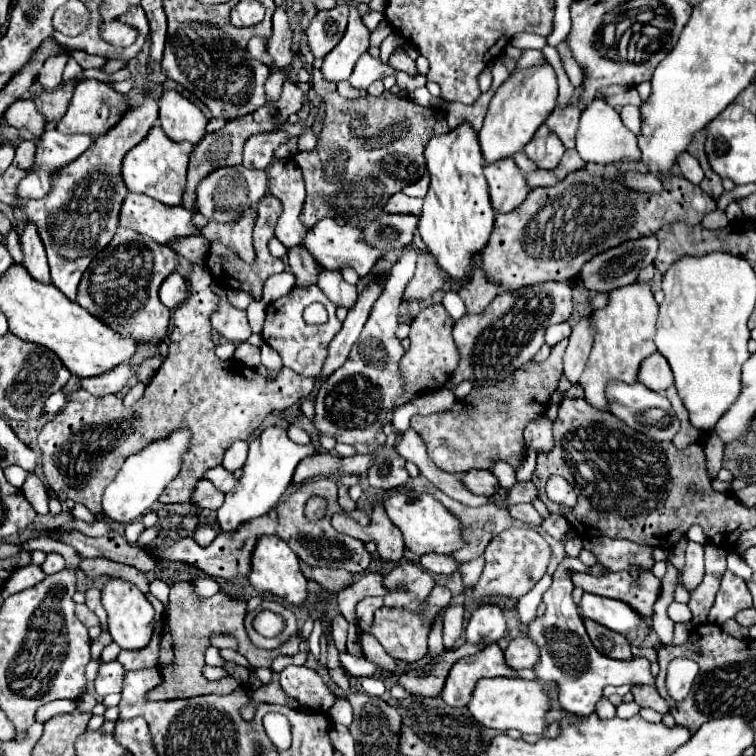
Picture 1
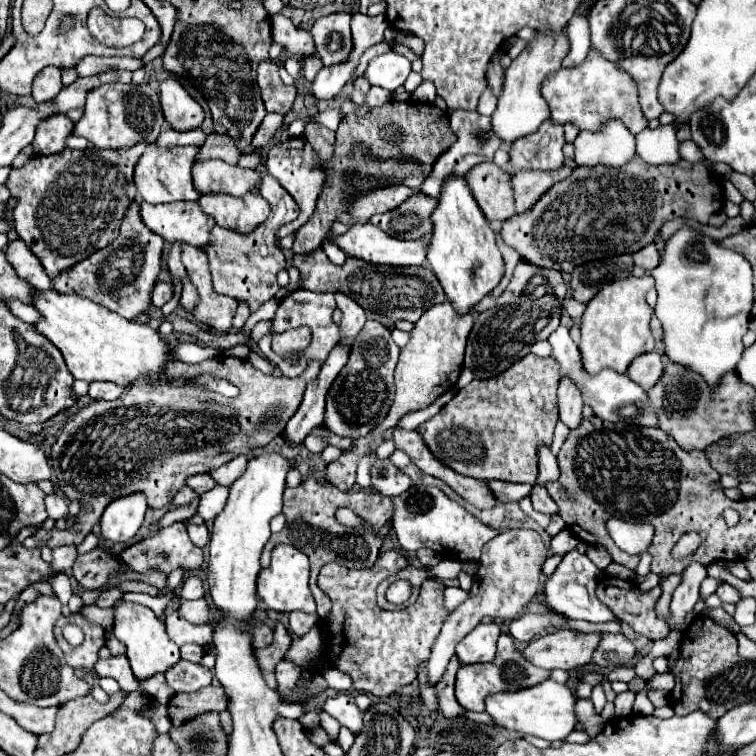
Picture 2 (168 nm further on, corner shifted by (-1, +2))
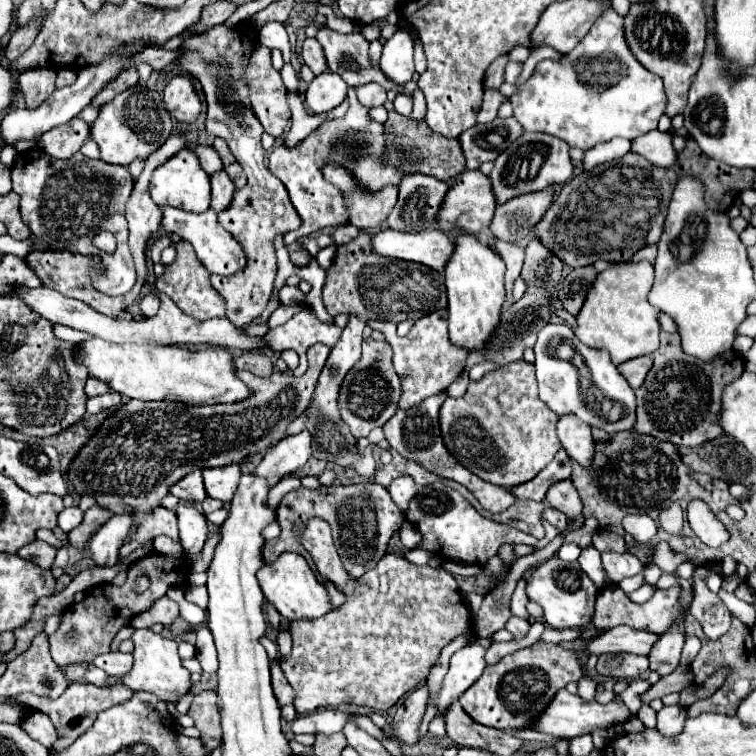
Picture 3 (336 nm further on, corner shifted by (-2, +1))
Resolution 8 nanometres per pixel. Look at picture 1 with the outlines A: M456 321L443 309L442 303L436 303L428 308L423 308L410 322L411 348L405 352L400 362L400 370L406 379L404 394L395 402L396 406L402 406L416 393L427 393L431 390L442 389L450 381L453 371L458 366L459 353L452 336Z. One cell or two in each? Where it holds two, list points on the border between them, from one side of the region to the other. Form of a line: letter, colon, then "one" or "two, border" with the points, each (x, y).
A: one

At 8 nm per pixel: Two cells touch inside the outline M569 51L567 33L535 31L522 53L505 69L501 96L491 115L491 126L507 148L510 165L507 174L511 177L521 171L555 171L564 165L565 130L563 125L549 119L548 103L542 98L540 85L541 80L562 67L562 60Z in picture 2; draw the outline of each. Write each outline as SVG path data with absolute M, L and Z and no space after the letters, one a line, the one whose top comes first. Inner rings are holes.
M535 31L535 35L527 41L522 53L505 69L501 96L496 111L491 115L492 129L502 139L505 148L511 146L517 138L536 132L542 123L549 120L548 103L545 103L540 92L541 80L562 67L562 60L569 51L570 42L567 33Z
M549 119L529 134L517 138L507 148L509 169L507 174L514 177L521 171L555 171L562 168L565 157L562 147L565 144L563 125Z

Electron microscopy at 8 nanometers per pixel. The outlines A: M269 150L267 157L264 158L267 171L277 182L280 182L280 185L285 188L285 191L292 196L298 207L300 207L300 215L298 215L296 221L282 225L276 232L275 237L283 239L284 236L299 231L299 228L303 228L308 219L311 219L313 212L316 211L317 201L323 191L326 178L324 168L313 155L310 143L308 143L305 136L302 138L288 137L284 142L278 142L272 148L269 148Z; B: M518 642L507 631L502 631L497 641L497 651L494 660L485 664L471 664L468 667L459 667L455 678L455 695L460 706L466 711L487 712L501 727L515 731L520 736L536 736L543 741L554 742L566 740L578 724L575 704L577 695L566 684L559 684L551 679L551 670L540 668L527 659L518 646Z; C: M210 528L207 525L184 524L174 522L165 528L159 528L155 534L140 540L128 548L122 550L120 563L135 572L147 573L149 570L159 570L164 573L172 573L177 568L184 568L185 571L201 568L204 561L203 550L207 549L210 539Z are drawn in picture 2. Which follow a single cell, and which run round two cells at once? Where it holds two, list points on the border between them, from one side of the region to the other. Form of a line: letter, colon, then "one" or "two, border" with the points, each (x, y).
A: one
B: two, border (550, 679), (548, 678), (532, 687), (491, 694), (484, 700), (485, 711)
C: two, border (186, 525), (188, 538), (196, 546), (203, 549)

